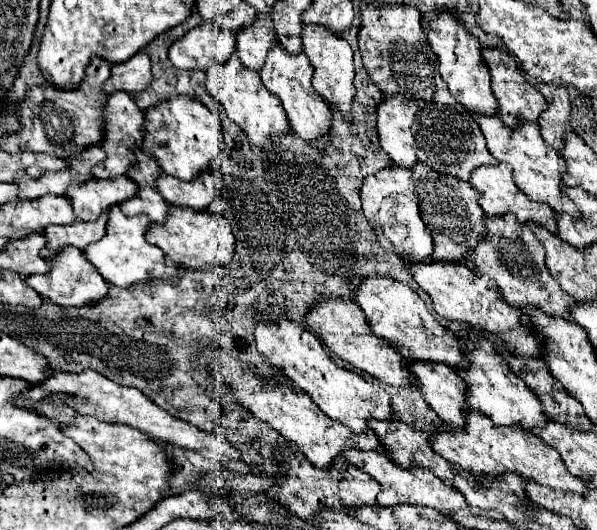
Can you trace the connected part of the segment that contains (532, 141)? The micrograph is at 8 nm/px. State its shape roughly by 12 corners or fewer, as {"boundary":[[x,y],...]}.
{"boundary":[[477,115],[487,149],[533,201],[581,219],[539,125]]}

